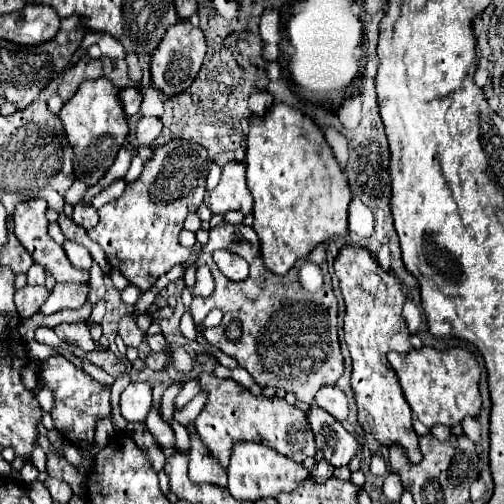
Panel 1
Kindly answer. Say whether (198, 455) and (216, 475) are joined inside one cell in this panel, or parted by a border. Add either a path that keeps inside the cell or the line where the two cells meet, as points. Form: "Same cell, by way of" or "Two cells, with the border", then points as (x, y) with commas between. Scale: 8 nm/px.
Same cell, by way of (200, 466)

